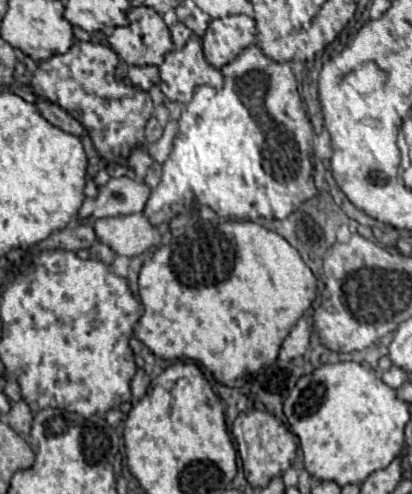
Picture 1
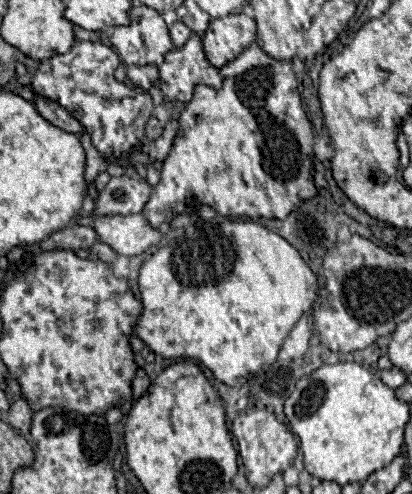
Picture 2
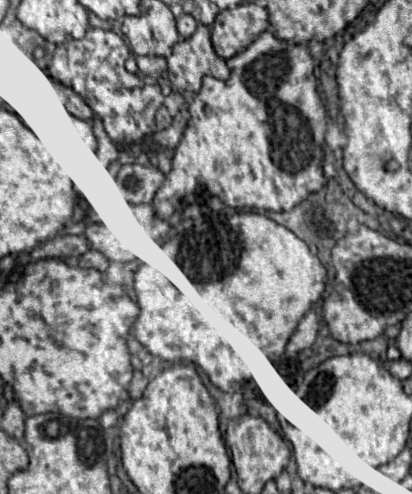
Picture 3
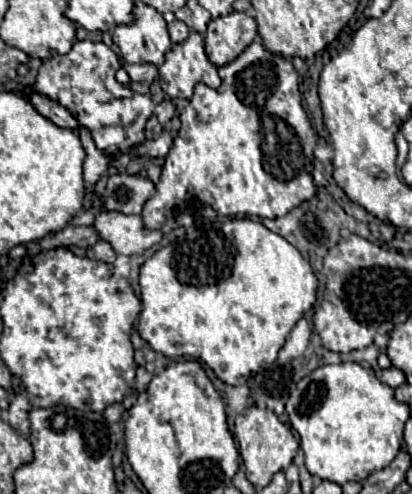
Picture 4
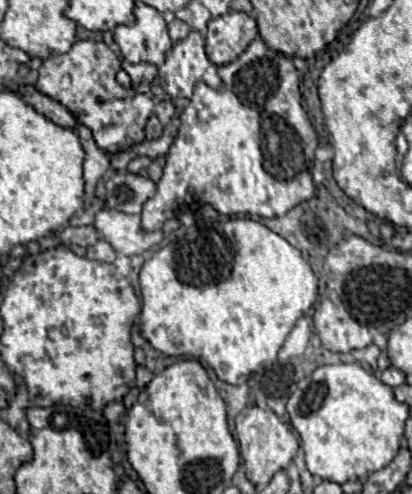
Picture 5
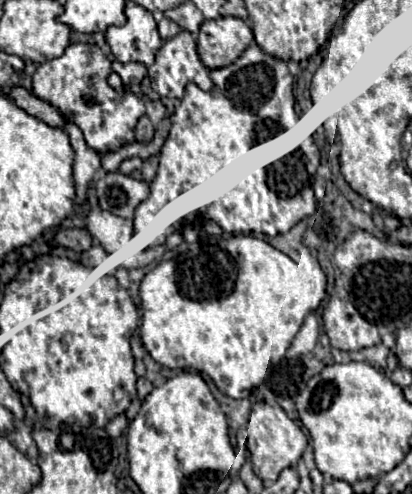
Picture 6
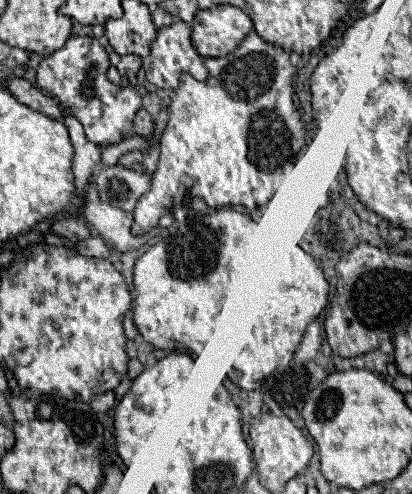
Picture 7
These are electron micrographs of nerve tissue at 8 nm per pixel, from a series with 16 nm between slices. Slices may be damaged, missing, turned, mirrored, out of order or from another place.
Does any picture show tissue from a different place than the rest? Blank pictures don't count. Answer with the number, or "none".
none

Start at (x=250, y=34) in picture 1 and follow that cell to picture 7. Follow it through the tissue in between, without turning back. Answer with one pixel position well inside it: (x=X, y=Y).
(x=219, y=30)

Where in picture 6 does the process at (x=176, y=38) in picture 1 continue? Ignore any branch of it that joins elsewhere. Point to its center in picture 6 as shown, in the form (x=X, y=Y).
(x=168, y=28)

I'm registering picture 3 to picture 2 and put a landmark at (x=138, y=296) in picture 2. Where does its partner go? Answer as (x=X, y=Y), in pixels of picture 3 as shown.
(x=134, y=300)

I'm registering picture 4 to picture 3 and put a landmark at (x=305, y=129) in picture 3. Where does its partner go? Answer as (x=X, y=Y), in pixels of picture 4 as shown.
(x=294, y=140)

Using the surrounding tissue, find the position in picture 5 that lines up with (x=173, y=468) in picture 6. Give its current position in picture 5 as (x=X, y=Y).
(x=174, y=455)

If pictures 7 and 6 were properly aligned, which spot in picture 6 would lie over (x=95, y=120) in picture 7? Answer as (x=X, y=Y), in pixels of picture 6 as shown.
(x=95, y=126)

